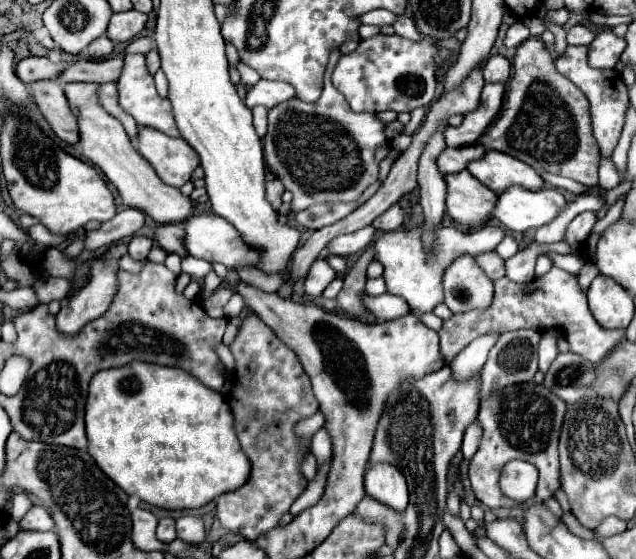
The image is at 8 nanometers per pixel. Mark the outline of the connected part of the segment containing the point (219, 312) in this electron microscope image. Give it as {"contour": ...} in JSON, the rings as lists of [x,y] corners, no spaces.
{"contour":[[[218,288],[217,291],[213,291],[212,295],[205,299],[203,308],[207,315],[212,318],[224,317],[224,307],[232,297],[233,292],[227,288]]]}

